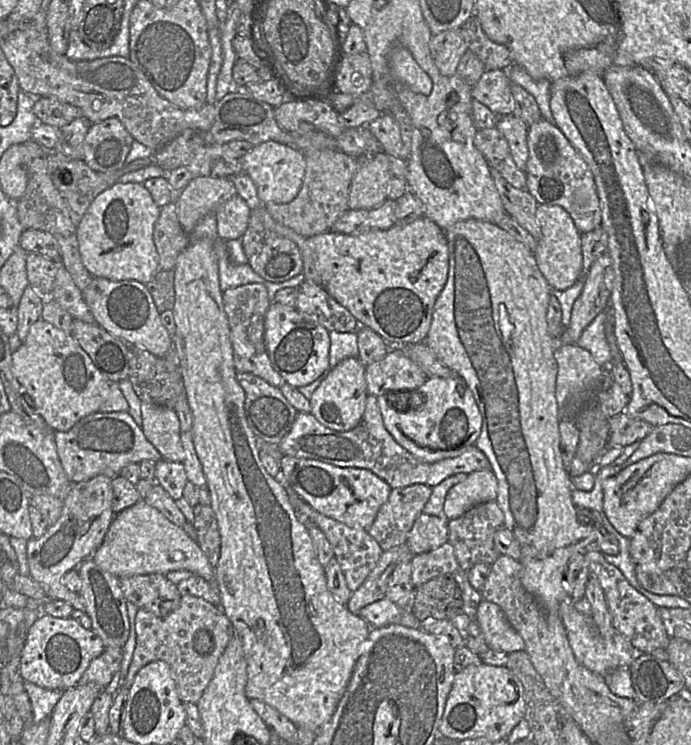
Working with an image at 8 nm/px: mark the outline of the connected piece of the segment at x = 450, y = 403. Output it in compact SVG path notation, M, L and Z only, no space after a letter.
M428 378L422 386L412 391L415 404L408 403L404 394L399 395L398 403L392 403L393 396L384 394L376 397L377 403L387 431L413 456L433 463L456 457L475 446L481 433L482 416L473 393L462 378Z

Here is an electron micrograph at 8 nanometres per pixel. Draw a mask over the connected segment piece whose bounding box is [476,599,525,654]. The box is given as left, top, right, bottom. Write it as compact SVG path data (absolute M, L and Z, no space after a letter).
M484 600L478 606L476 620L490 649L505 652L525 650L525 642L512 627L497 604Z

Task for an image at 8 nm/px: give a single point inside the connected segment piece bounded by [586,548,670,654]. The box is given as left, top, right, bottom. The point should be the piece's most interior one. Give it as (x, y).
(634, 616)

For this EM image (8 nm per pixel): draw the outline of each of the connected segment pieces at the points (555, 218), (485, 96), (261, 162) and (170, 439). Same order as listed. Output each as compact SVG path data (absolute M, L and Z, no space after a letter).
M539 204L536 219L542 231L542 236L533 250L537 266L552 290L569 289L579 279L583 279L581 233L570 214L560 206Z
M487 70L471 88L472 98L487 106L497 116L510 116L514 111L511 79L504 70Z
M275 141L264 142L253 146L252 150L244 155L240 161L243 172L253 180L262 204L268 202L289 203L299 193L305 175L306 161L304 153L293 145Z
M142 403L141 429L164 460L183 463L185 452L181 442L179 418L174 409Z

